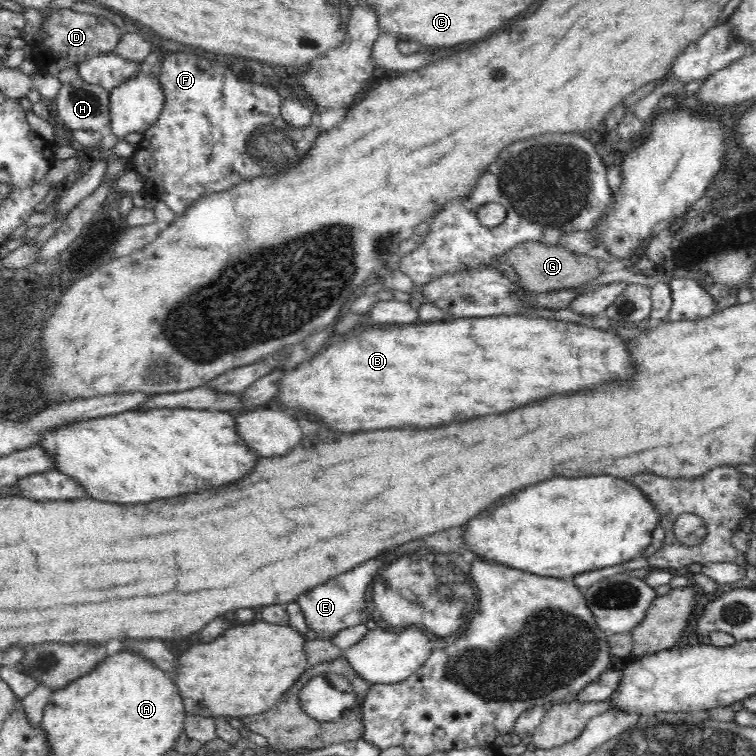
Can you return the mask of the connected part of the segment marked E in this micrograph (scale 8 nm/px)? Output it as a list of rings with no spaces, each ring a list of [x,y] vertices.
[[[387,552],[369,558],[368,561],[327,580],[324,584],[313,586],[298,597],[296,602],[305,616],[308,627],[314,630],[316,639],[331,639],[342,629],[366,625],[369,620],[369,613],[366,609],[366,590],[377,577],[376,572],[384,564]]]

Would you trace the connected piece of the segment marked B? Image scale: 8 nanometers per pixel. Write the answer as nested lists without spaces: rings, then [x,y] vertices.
[[[500,315],[495,317],[474,317],[474,318],[452,318],[446,322],[418,322],[414,325],[408,325],[406,328],[398,326],[388,326],[392,330],[370,330],[352,336],[344,342],[336,342],[328,350],[324,350],[320,356],[314,360],[298,366],[296,370],[288,370],[284,380],[280,382],[280,392],[276,396],[276,401],[284,404],[290,410],[302,410],[302,412],[312,412],[314,416],[324,422],[328,428],[338,430],[338,432],[364,432],[364,430],[384,430],[384,428],[436,428],[452,422],[462,422],[468,418],[478,418],[478,416],[488,416],[488,414],[504,414],[508,410],[516,410],[520,406],[538,402],[542,398],[550,398],[556,394],[572,394],[572,392],[582,392],[582,390],[592,390],[600,384],[608,382],[628,382],[636,374],[636,368],[630,360],[630,350],[628,344],[615,336],[612,332],[607,332],[598,328],[589,328],[588,326],[579,326],[565,320],[556,320],[544,317],[528,317],[526,315]]]

